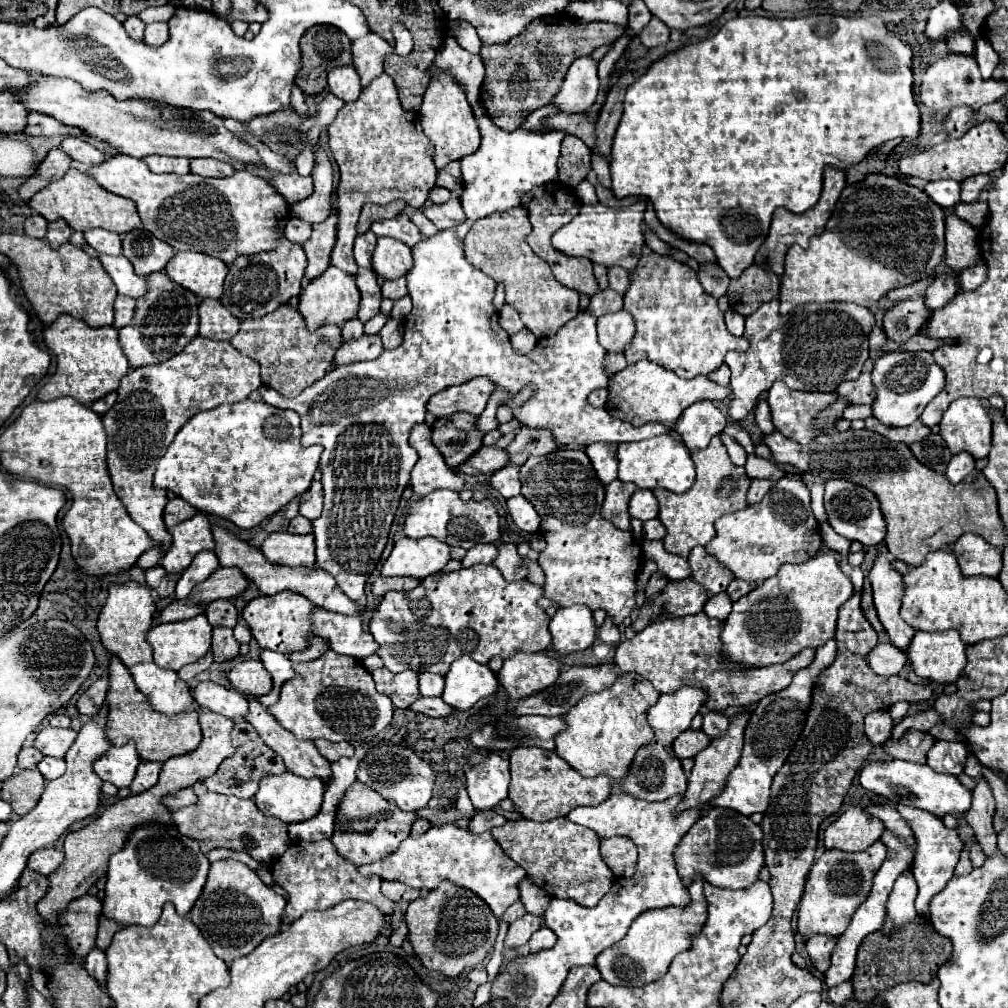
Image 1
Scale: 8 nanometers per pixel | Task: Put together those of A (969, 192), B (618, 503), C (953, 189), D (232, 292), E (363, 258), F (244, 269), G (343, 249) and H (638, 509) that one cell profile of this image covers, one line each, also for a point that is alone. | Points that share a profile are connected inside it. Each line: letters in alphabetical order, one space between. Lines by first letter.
A
B
C
D F
E
G
H

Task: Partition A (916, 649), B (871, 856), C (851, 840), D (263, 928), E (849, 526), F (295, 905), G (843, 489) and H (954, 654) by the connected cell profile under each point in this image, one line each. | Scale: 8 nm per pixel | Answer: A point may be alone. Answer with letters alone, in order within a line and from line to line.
A H
B
C
D
E G
F

